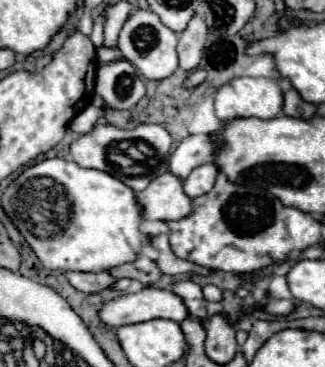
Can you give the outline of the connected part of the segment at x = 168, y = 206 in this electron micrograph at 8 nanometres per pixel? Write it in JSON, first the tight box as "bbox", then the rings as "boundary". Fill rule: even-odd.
{"bbox":[137,172,191,220],"boundary":[[[165,172],[137,194],[147,220],[181,220],[191,216],[191,198],[183,192],[183,180]]]}

